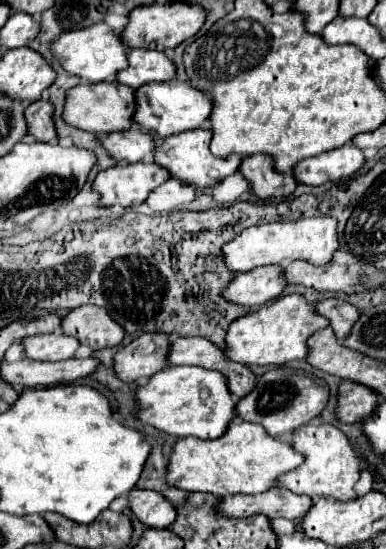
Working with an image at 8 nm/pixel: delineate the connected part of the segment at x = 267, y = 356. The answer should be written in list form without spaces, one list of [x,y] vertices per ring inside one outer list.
[[[302,295],[278,297],[268,305],[262,305],[256,311],[250,311],[244,317],[238,317],[230,323],[226,331],[226,349],[224,355],[242,365],[268,365],[282,367],[294,359],[304,359],[308,353],[308,337],[318,329],[324,329],[328,321],[322,315],[312,311],[312,305],[306,303]]]

